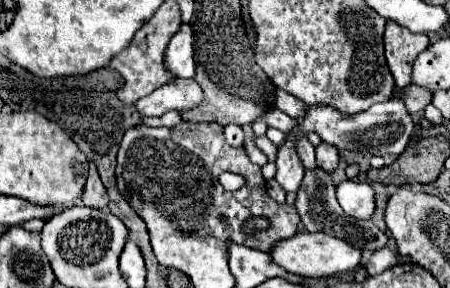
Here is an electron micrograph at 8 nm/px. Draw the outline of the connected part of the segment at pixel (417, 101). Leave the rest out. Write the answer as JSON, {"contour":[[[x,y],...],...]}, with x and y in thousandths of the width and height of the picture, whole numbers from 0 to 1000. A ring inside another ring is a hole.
{"contour":[[[907,295],[898,316],[880,309],[876,330],[893,330],[898,337],[898,358],[902,358],[902,378],[911,392],[929,392],[938,385],[956,351],[960,351],[960,323],[951,309],[938,309],[929,295]]]}

